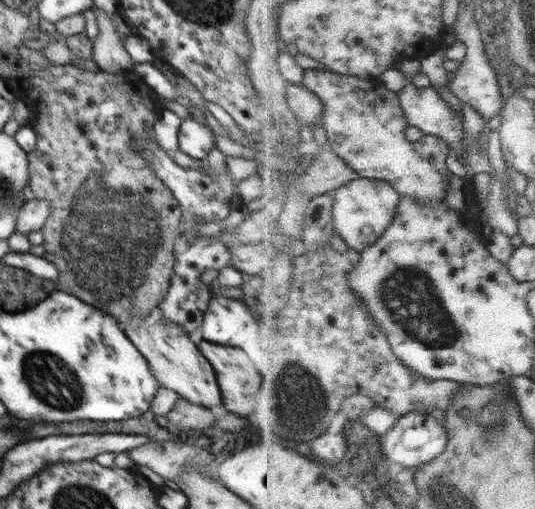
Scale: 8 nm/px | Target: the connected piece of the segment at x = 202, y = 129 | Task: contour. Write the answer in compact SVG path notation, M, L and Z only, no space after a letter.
M189 118L182 120L179 135L179 149L196 160L204 161L207 154L216 145L216 136L208 125L204 125L198 120Z

